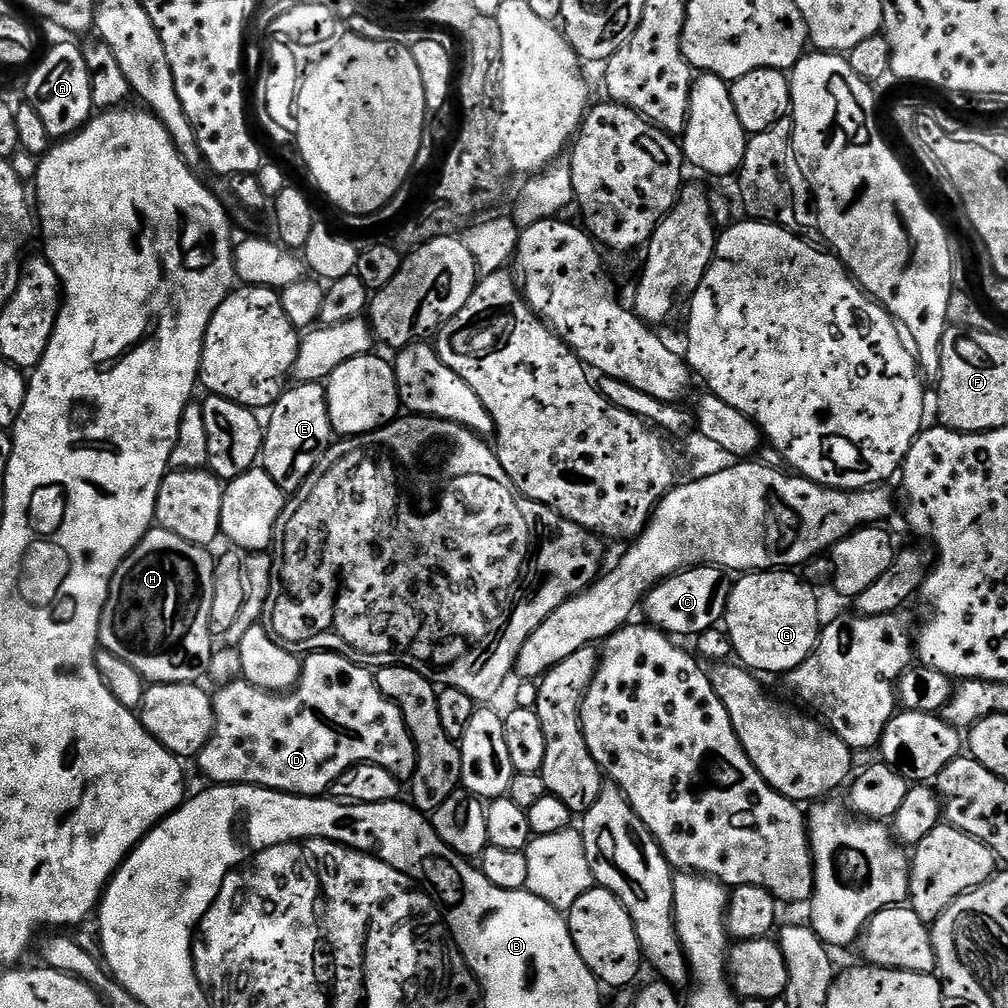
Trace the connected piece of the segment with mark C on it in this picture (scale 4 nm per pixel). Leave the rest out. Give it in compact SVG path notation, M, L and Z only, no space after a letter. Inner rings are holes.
M711 566L686 568L683 572L675 572L648 593L642 604L643 611L648 611L647 619L655 627L673 637L695 638L723 621L724 613L728 611L730 591L730 580L727 578L729 579L721 569Z

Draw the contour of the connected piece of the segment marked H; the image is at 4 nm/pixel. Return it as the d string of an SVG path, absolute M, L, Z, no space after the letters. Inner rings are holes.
M153 527L142 542L112 576L108 601L100 619L100 644L103 651L118 654L122 662L130 662L145 681L153 684L195 684L208 675L214 651L214 633L210 614L214 602L216 561L208 548L178 538L165 528Z

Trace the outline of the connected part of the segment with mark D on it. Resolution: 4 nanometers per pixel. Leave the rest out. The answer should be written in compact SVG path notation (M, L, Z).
M337 652L307 653L302 660L300 681L296 683L295 688L283 694L256 688L243 678L237 678L229 684L221 684L215 691L217 692L214 692L212 696L212 709L216 725L212 731L212 737L208 739L198 757L201 774L213 785L249 784L259 788L269 788L275 792L289 792L292 796L324 796L331 789L334 781L343 772L353 768L355 764L377 764L390 770L390 774L394 774L394 778L398 778L401 782L408 782L412 779L416 769L416 747L412 741L410 730L402 718L402 710L398 710L398 706L394 702L390 702L390 698L386 698L386 694L382 694L382 690L378 690L373 669L365 668L362 664L355 664L353 660L339 656Z

